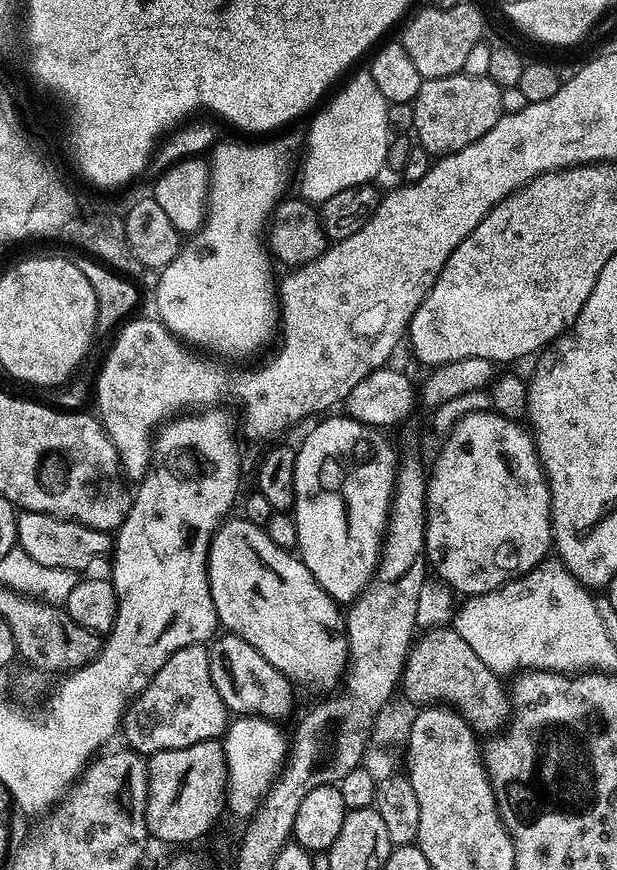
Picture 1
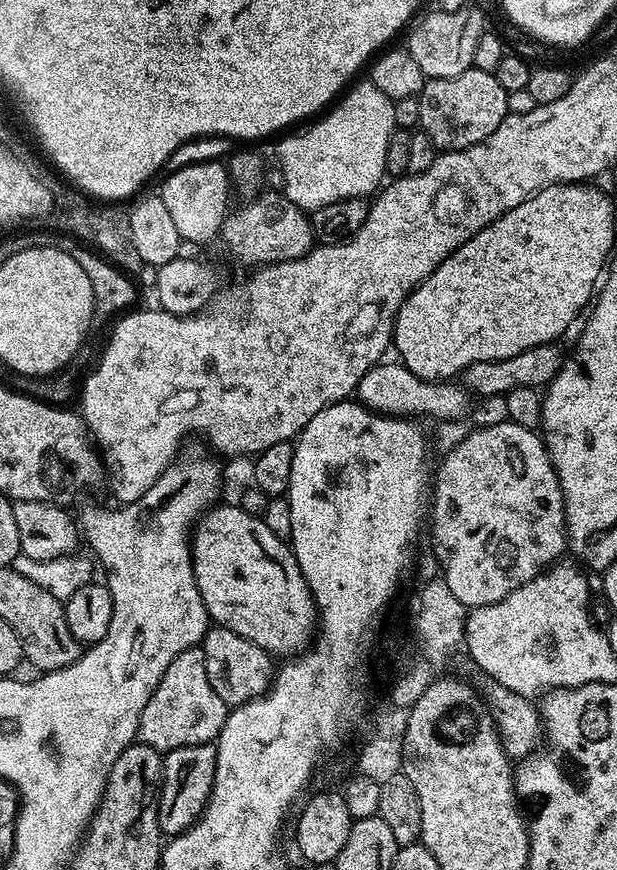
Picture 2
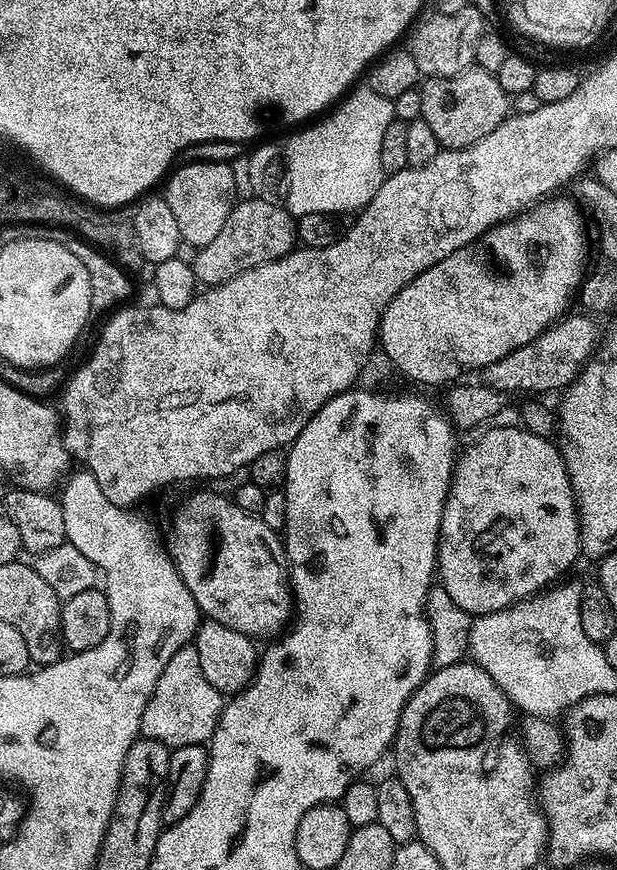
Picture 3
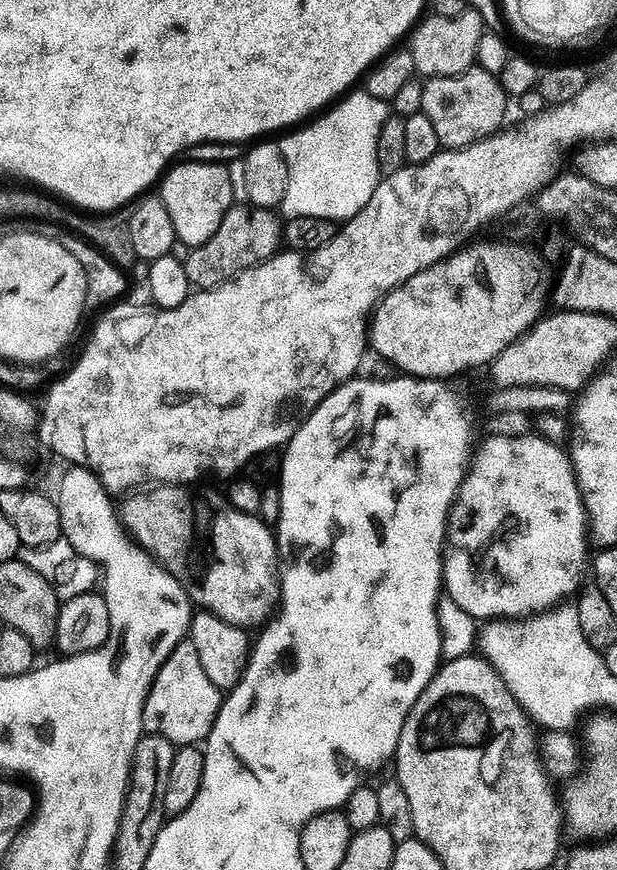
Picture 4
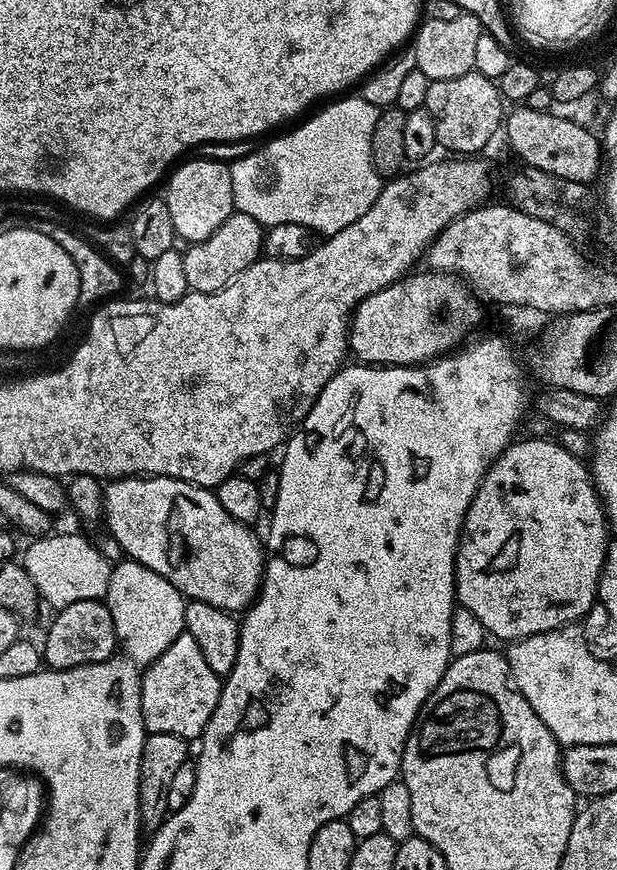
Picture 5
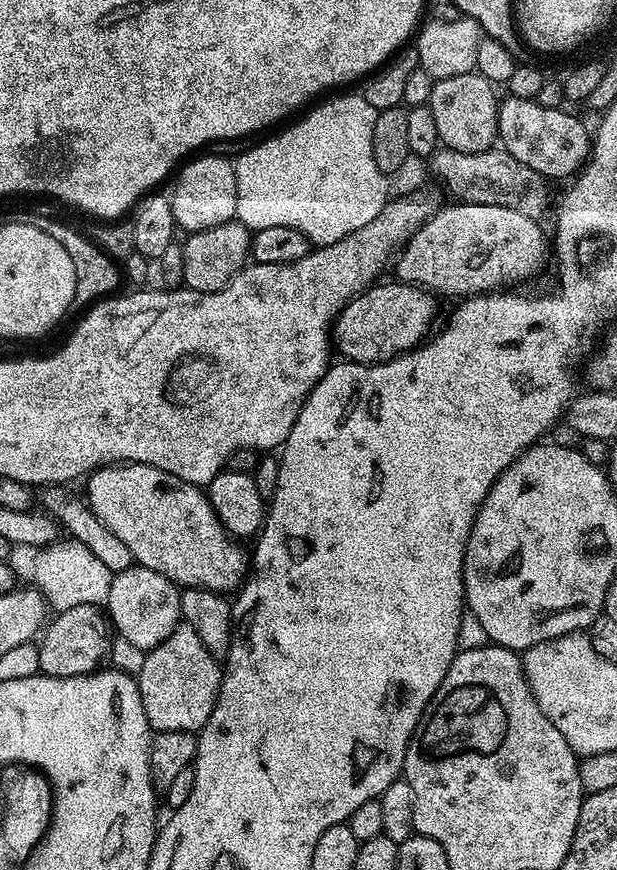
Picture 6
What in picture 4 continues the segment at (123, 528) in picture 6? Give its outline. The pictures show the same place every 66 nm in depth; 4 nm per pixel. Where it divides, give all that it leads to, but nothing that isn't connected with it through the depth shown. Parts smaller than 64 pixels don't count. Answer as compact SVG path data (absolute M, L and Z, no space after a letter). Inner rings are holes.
M157 483L145 488L148 488L145 492L136 490L125 495L121 499L125 500L118 504L125 532L145 552L151 552L152 558L183 586L197 609L212 612L245 630L263 625L278 604L278 561L273 529L259 515L238 511L229 504L227 495L221 493L219 496L216 492L192 492L196 490L182 484Z

